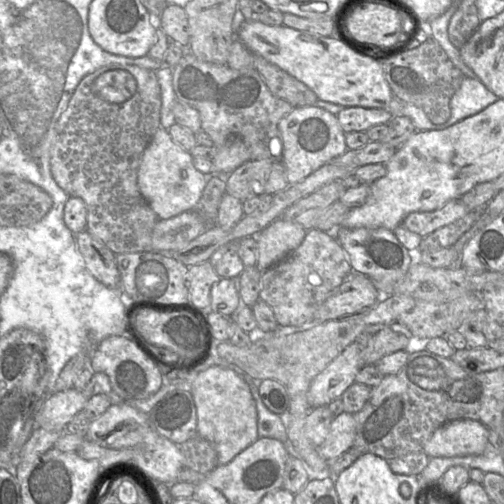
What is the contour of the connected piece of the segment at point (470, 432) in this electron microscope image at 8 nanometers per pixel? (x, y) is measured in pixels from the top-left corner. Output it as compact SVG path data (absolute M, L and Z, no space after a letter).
M452 420L436 429L422 450L429 457L478 455L487 447L489 431L477 420Z

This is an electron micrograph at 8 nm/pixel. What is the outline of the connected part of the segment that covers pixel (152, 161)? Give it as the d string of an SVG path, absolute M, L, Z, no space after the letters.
M163 127L157 130L142 154L138 168L138 187L158 219L169 219L191 211L201 198L210 175L198 171L193 159L190 151L174 142L169 131Z

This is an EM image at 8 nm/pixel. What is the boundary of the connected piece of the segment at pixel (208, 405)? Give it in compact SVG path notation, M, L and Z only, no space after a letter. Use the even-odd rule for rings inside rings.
M211 366L196 376L190 392L197 412L197 434L215 449L217 465L229 463L259 438L255 401L242 375L227 367Z

